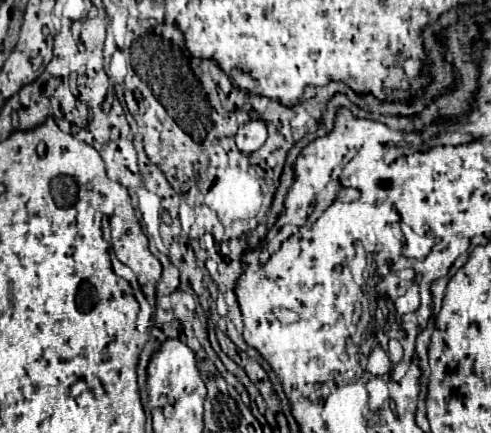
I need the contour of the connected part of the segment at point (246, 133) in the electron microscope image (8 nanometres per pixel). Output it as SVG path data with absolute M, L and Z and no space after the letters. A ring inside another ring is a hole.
M250 119L236 131L236 145L242 153L252 153L264 145L268 137L268 127L264 119Z

